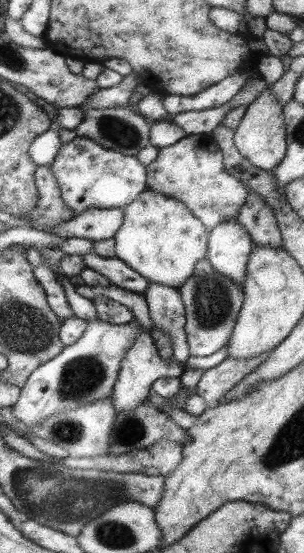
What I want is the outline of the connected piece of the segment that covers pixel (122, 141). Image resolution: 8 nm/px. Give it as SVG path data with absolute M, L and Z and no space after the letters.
M130 101L127 106L117 106L116 108L91 109L82 106L82 120L74 129L76 137L86 137L104 148L124 153L125 155L136 156L144 146L149 145L150 122L142 116L132 112Z

